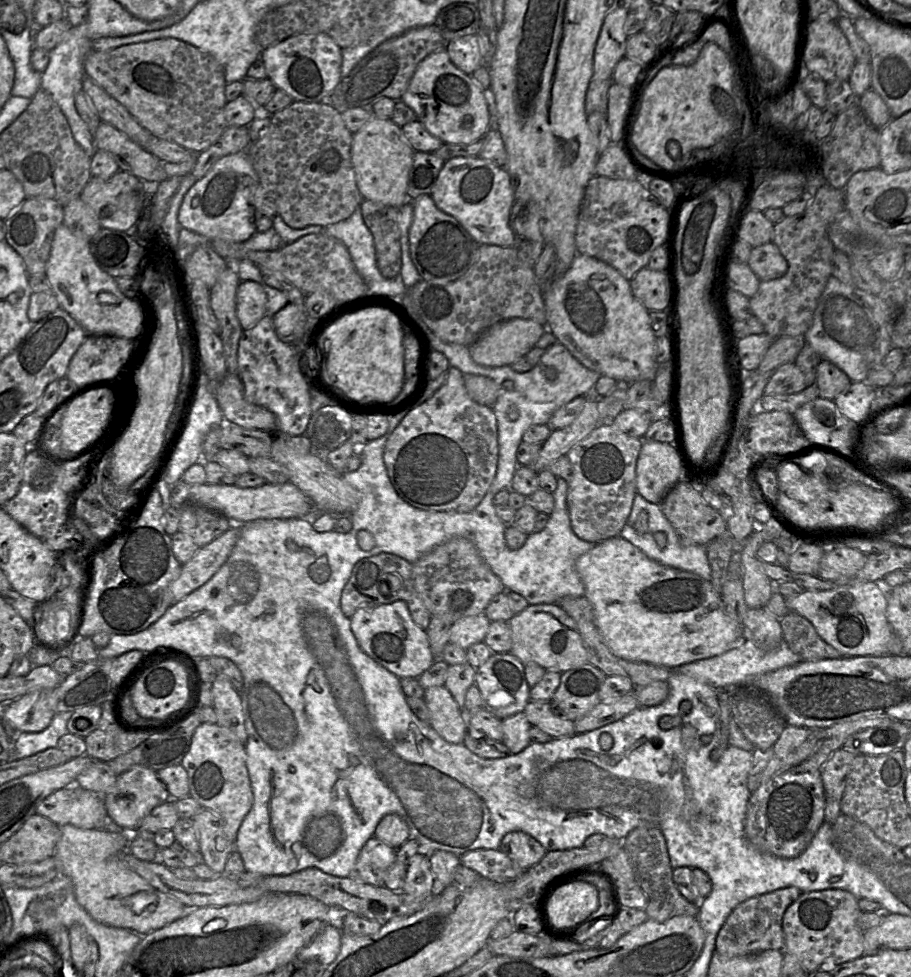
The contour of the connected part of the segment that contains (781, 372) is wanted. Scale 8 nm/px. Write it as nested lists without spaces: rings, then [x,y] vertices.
[[[794,362],[787,363],[770,374],[764,395],[791,395],[806,387],[805,376],[801,370]]]

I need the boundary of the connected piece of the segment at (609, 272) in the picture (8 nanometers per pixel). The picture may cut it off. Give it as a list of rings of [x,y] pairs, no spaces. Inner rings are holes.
[[[577,254],[570,268],[543,291],[547,324],[557,341],[585,367],[620,382],[629,384],[653,381],[658,368],[656,361],[656,339],[651,325],[649,312],[635,297],[630,282],[618,270],[594,257]]]

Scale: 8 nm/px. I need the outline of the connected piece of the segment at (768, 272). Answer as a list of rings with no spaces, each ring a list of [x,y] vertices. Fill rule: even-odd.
[[[773,242],[752,248],[747,264],[761,281],[780,278],[788,269],[787,260]]]

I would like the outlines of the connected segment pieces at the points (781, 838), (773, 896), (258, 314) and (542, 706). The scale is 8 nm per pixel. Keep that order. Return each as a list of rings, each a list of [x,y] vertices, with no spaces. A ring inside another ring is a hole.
[[[806,760],[763,782],[751,794],[744,821],[746,839],[762,852],[784,859],[796,858],[826,821],[825,806],[822,768]]]
[[[787,887],[752,897],[733,909],[719,930],[715,951],[729,958],[744,957],[766,950],[784,950],[783,917],[802,891]]]
[[[241,281],[236,291],[236,314],[243,330],[254,327],[267,311],[267,294],[261,284]]]
[[[530,700],[523,713],[532,726],[547,732],[553,738],[575,735],[574,721],[556,714],[550,702]]]

